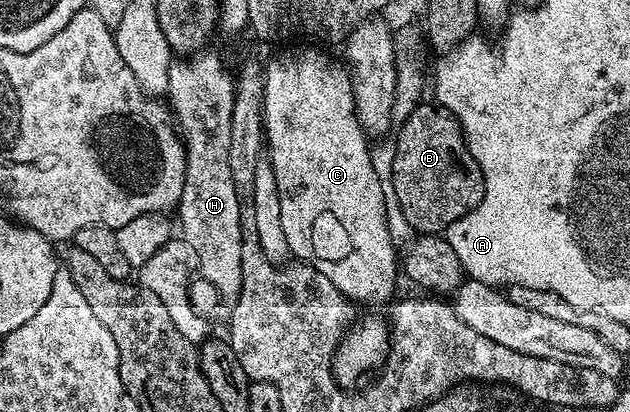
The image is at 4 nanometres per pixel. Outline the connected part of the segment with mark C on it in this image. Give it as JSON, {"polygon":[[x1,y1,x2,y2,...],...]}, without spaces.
{"polygon":[[303,44,298,48,287,48,280,58,275,58,271,63,265,66,265,77,263,79,263,128,265,131,265,154,271,163,273,168,273,176,277,180,277,196,281,196,281,228,285,228,285,240,289,240,289,248,292,255,298,261,306,262,308,266,317,268,317,272,321,272,321,276,327,277,329,280,333,280,333,284,346,298,350,298,352,302,356,304,362,304,362,302,387,302,392,301,391,293,395,290,395,273,398,275,401,270,400,263,397,261,397,254,395,258,395,250,397,250,397,244,389,236,389,224,387,223,387,217,385,216,385,196,381,192,381,180,377,176,377,172,373,168,373,160,371,159,372,147,369,145,369,139,364,134,361,124,357,120,355,115,355,101,353,100,353,84,351,83,351,75,342,61,334,62,329,55,323,50,314,50,314,45]]}

